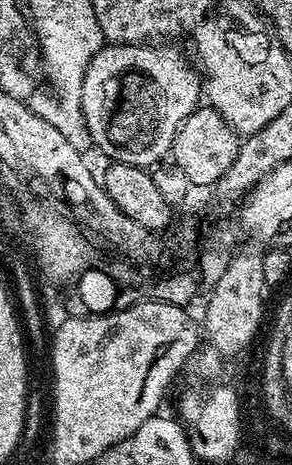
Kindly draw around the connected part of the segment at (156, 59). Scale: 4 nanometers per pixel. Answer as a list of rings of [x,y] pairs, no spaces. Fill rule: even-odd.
[[[104,44],[93,56],[81,84],[85,124],[101,152],[116,162],[144,168],[166,159],[181,124],[201,102],[201,74],[192,63],[191,66],[175,44]]]

